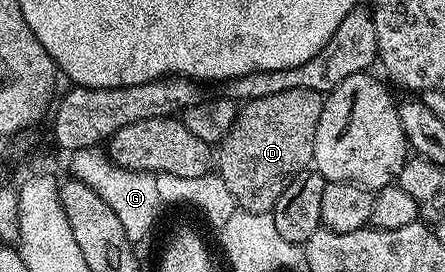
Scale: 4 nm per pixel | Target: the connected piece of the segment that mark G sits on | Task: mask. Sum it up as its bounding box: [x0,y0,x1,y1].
[71,148,162,243]

